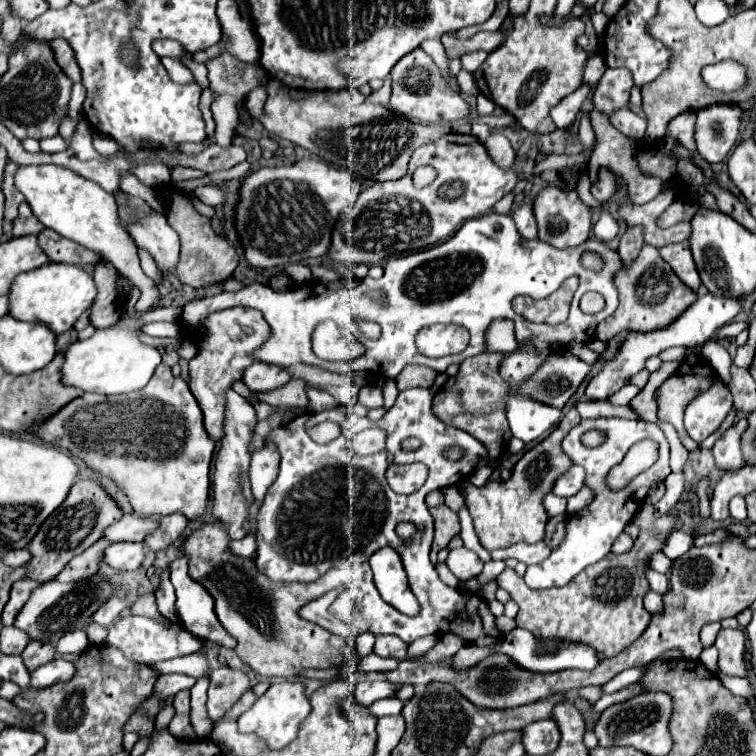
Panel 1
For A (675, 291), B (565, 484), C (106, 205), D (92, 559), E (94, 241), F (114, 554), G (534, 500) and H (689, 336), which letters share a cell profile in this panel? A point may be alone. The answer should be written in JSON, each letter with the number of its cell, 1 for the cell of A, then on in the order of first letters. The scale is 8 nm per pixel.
{"A":1,"B":2,"C":3,"D":4,"E":3,"F":5,"G":6,"H":7}

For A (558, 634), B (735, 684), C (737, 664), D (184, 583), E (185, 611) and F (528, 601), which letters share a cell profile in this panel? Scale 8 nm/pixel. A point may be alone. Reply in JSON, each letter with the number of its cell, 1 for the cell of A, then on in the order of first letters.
{"A":1,"B":2,"C":3,"D":4,"E":4,"F":1}

